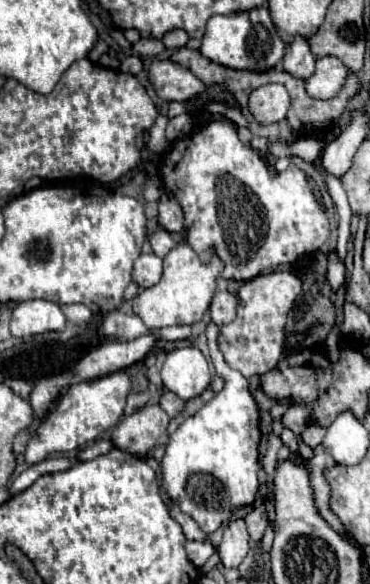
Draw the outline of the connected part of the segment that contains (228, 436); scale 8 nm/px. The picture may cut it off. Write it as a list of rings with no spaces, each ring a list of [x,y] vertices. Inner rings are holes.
[[[209,323],[205,329],[207,335],[207,343],[209,343],[209,353],[215,365],[217,375],[221,375],[225,379],[225,387],[209,401],[201,407],[201,411],[197,411],[193,417],[187,417],[177,429],[175,433],[169,435],[169,443],[165,447],[165,455],[161,459],[161,471],[163,471],[163,487],[169,493],[169,497],[173,501],[177,501],[179,509],[187,515],[193,517],[193,521],[205,531],[211,533],[207,529],[219,529],[221,523],[225,523],[229,519],[229,513],[233,513],[235,509],[249,505],[255,501],[255,493],[257,493],[257,459],[259,459],[259,441],[261,441],[261,431],[259,431],[259,407],[255,403],[255,399],[249,393],[249,385],[247,379],[239,373],[233,371],[223,355],[217,349],[217,333],[219,327],[215,323]],[[207,497],[229,497],[229,509],[215,509],[213,503],[209,505]]]

